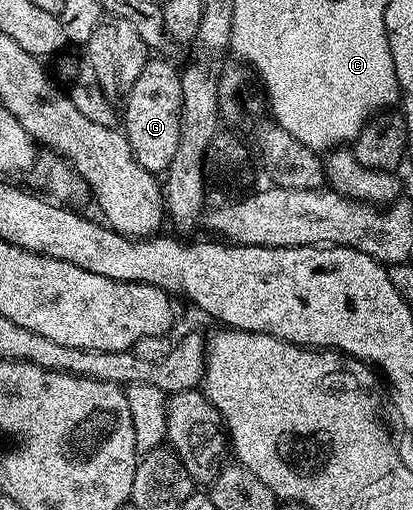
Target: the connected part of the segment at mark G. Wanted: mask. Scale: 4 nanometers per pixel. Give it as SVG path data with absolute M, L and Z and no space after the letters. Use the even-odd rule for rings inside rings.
M149 59L138 74L138 82L126 93L128 105L122 108L122 131L130 142L134 158L153 174L167 173L180 145L180 111L182 110L181 69L168 60Z

